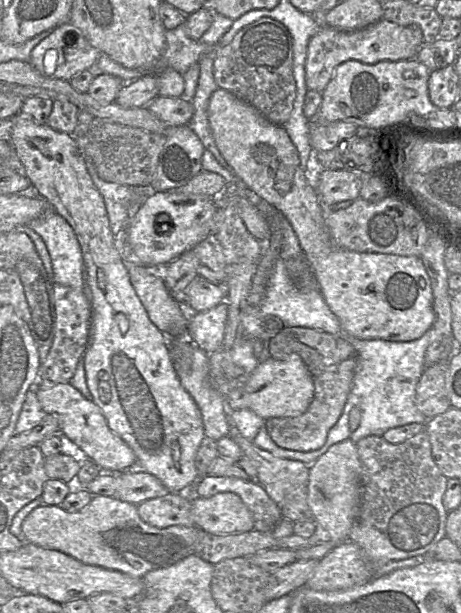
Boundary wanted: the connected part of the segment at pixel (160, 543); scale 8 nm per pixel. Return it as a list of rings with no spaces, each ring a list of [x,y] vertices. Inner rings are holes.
[[[93,496],[90,503],[77,512],[67,512],[60,506],[44,504],[32,510],[22,523],[25,542],[61,551],[82,563],[117,570],[135,578],[143,578],[151,570],[168,567],[193,555],[194,543],[200,531],[196,526],[173,525],[166,528],[151,526],[140,518],[137,505],[110,496]]]

